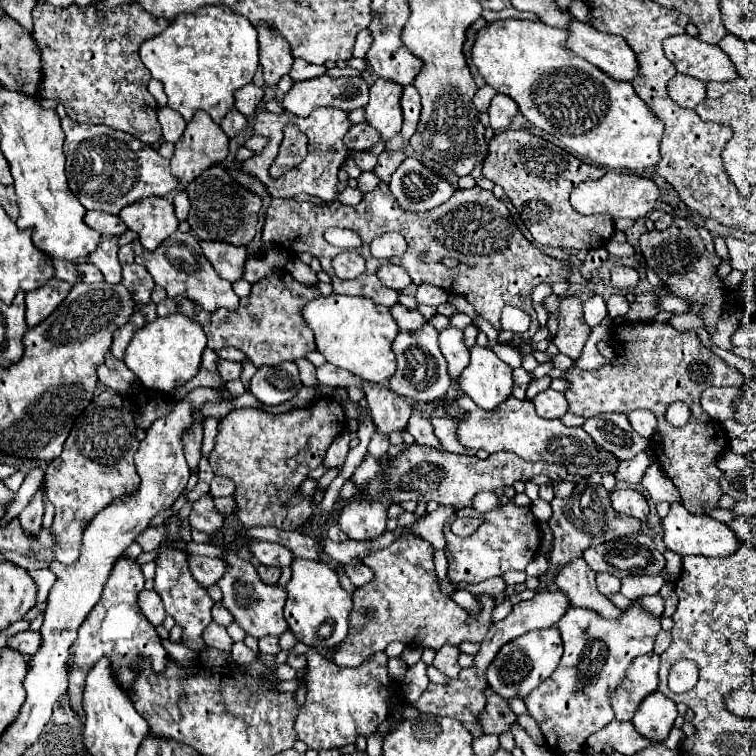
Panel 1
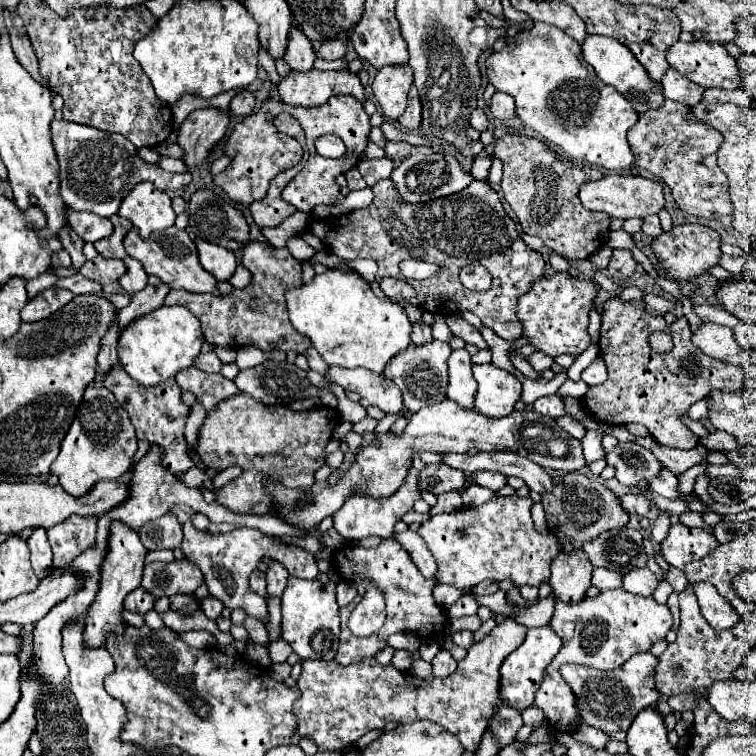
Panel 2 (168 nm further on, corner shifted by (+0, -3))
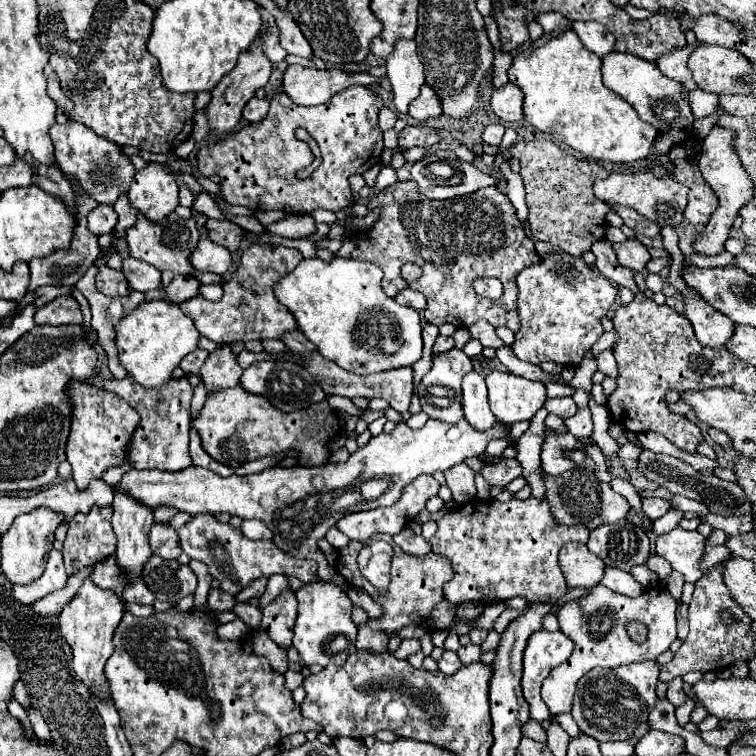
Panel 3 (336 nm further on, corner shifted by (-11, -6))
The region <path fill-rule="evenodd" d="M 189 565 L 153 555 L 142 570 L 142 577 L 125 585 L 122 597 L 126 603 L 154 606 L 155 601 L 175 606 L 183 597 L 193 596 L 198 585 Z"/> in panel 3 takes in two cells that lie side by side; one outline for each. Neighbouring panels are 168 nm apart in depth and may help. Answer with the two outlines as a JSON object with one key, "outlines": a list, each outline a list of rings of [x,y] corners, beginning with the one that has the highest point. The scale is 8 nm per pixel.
{"outlines":[[[[153,555],[142,570],[142,581],[157,601],[175,606],[183,597],[193,596],[198,585],[196,574],[189,565]]],[[[142,578],[136,579],[130,585],[125,585],[122,597],[126,603],[139,603],[140,605],[154,606],[155,601],[157,601],[156,596],[148,589]]]]}

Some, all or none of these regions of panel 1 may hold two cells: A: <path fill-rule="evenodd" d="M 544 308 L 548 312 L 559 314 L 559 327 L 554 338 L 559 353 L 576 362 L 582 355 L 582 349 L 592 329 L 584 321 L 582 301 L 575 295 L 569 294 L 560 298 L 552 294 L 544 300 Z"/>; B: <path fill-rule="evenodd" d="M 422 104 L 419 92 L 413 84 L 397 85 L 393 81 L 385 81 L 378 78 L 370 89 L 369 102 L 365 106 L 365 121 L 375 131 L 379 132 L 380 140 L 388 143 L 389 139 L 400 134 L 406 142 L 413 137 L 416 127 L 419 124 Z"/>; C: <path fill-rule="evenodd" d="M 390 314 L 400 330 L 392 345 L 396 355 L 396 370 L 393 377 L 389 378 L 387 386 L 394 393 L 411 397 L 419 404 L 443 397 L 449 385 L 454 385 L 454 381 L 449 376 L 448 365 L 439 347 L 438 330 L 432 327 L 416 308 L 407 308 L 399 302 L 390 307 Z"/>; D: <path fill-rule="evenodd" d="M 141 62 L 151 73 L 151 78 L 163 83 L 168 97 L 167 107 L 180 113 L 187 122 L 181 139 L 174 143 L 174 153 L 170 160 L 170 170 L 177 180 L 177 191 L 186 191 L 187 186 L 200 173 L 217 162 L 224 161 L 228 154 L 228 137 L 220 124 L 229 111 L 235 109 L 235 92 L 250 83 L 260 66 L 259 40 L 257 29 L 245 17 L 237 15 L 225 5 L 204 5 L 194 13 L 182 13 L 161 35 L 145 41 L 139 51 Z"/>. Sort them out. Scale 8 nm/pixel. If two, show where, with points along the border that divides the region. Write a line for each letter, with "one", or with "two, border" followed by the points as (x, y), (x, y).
A: one
B: two, border (403, 87), (399, 98), (402, 116), (400, 133)
C: two, border (426, 322), (412, 331), (407, 329), (400, 330)
D: two, border (187, 122), (198, 110), (204, 110), (219, 124)

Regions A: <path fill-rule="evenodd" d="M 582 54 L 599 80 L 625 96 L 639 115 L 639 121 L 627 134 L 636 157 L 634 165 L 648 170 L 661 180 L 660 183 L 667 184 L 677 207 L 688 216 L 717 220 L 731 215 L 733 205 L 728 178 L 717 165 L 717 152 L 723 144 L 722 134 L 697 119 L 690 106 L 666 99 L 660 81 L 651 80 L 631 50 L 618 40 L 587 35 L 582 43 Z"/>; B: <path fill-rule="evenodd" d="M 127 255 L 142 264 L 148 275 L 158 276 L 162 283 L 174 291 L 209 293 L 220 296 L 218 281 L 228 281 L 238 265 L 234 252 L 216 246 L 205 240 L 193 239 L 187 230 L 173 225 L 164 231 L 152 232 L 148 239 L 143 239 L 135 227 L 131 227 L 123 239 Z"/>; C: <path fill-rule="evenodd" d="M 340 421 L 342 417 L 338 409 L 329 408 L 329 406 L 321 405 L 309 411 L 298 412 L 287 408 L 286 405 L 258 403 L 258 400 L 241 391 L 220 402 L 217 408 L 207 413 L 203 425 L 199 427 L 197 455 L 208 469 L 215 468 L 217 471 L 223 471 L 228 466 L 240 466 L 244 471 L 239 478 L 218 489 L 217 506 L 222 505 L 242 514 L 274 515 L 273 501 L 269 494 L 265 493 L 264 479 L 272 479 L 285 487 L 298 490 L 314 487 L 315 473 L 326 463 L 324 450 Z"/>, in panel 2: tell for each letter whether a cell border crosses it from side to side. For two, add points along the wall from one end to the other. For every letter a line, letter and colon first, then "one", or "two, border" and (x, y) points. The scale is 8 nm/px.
A: two, border (665, 98), (659, 107), (649, 109), (639, 115)
B: two, border (194, 239), (193, 242), (196, 247), (198, 261), (218, 280)
C: one

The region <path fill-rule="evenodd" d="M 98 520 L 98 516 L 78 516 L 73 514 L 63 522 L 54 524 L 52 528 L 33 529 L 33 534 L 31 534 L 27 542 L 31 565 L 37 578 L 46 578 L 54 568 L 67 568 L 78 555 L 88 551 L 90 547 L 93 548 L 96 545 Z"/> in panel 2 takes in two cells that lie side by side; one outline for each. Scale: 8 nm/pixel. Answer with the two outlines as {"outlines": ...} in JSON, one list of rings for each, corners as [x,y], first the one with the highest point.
{"outlines":[[[[73,514],[63,522],[46,529],[54,568],[67,568],[78,555],[96,545],[98,520],[98,516]]],[[[33,529],[33,534],[27,540],[30,551],[30,561],[37,578],[46,578],[54,569],[53,555],[46,529]]]]}

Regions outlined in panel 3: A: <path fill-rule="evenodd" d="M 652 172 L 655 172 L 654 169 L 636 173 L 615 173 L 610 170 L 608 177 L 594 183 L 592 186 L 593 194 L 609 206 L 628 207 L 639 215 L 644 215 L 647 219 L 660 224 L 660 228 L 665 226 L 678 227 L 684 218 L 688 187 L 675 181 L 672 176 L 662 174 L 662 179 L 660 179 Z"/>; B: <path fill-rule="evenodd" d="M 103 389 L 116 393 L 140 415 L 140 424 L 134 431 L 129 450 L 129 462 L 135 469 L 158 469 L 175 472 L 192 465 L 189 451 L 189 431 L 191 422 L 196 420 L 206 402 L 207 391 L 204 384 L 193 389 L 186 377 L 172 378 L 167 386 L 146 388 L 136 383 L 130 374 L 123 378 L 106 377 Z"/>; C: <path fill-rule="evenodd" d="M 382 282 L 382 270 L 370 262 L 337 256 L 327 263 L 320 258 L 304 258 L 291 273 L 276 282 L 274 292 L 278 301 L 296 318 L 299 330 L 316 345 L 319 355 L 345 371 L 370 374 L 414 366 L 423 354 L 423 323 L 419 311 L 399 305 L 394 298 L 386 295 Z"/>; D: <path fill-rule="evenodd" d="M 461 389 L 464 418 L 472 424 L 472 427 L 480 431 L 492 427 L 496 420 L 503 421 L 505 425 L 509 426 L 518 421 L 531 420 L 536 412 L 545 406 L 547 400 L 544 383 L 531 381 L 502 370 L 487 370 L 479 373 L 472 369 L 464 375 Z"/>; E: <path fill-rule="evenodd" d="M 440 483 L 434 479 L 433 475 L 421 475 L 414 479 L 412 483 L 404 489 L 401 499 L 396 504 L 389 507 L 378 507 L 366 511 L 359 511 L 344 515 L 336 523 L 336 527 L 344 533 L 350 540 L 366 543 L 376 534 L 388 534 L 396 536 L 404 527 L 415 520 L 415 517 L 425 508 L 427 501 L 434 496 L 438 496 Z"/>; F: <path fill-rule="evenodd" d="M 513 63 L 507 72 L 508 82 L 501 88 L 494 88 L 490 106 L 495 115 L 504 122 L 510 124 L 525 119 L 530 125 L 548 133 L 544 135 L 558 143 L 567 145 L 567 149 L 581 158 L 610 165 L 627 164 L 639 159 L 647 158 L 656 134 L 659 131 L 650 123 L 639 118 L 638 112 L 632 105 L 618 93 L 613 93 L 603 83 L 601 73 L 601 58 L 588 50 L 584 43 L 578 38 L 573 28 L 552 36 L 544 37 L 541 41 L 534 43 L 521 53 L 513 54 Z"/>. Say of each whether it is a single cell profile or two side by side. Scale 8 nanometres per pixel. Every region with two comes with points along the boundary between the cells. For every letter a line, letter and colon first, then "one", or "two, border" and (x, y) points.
A: one
B: two, border (193, 389), (190, 401), (190, 416), (193, 419)
C: one
D: two, border (484, 373), (489, 409), (496, 419)
E: one
F: two, border (507, 83), (513, 84), (523, 95), (522, 112), (525, 118)

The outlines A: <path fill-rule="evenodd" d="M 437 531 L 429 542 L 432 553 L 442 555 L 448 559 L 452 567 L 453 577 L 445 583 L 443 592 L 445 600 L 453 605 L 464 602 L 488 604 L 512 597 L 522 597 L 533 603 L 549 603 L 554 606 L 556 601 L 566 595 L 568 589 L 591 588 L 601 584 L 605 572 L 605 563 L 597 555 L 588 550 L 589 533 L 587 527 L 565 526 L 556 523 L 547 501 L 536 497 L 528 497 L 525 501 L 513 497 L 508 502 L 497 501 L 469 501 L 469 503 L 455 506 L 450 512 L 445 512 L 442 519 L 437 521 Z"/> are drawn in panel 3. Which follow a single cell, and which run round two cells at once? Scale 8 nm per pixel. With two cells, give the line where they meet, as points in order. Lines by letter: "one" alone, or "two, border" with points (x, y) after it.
A: two, border (586, 545), (575, 541), (567, 542), (558, 553), (558, 564), (568, 588)

